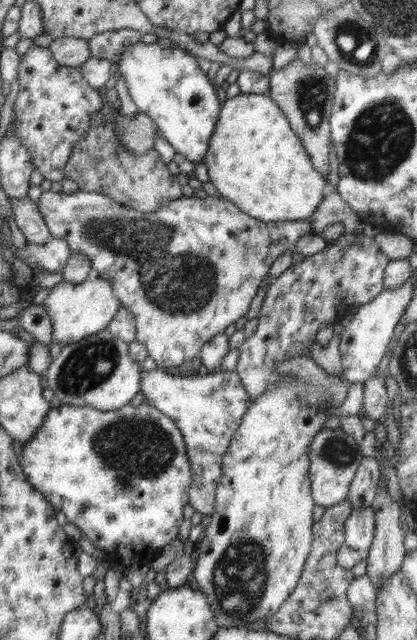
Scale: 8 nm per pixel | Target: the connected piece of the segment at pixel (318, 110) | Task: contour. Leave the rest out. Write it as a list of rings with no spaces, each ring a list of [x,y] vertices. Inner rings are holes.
[[[296,58],[290,64],[287,64],[280,70],[272,70],[270,72],[270,91],[267,93],[283,111],[283,114],[289,121],[291,130],[299,137],[305,152],[310,156],[311,164],[318,170],[323,176],[327,177],[329,174],[329,144],[330,139],[330,126],[329,119],[331,116],[331,109],[333,104],[333,93],[336,89],[336,79],[327,76],[327,72],[319,64],[311,62],[310,67],[306,67],[301,60]]]

